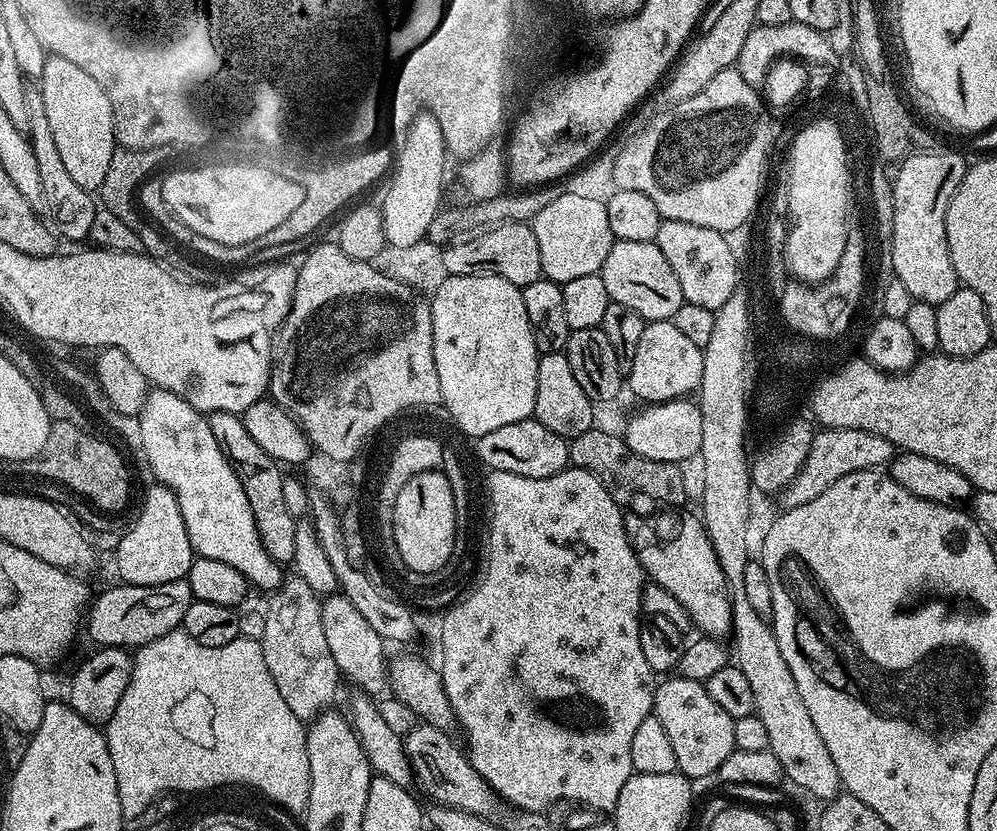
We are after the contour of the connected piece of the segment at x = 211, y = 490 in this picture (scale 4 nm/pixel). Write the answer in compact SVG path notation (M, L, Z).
M156 388L149 391L140 411L139 436L155 479L178 498L178 508L182 510L182 522L186 522L186 534L190 534L193 553L234 566L234 570L243 574L255 589L276 591L284 581L283 567L263 550L258 550L258 528L254 526L250 502L246 502L240 476L224 457L218 438L214 438L210 430L207 415L190 406L190 402L178 394Z

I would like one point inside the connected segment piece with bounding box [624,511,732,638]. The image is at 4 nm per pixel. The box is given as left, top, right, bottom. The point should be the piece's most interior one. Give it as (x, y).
(674, 548)

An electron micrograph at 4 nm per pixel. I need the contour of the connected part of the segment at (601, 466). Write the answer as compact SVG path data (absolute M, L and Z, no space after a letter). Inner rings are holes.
M594 426L586 430L586 434L578 434L578 438L571 440L568 458L571 467L594 474L594 478L598 478L598 482L602 482L602 486L606 486L606 490L618 502L625 502L624 500L638 495L639 492L652 500L672 500L675 496L680 498L684 495L679 464L642 458L642 454L634 454L634 450L630 450L623 435L616 433L615 436L600 426Z

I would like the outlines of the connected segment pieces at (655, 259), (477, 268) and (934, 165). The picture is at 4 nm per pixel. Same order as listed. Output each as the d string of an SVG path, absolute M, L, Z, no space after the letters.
M613 239L610 246L610 254L606 254L606 262L599 271L602 282L606 282L606 294L609 301L622 306L630 306L646 322L649 320L671 320L674 314L684 302L682 286L678 286L678 277L674 275L674 270L670 270L670 262L666 262L666 257L662 255L662 250L651 240L646 242L626 242L625 240Z
M496 222L493 228L479 232L469 235L463 240L453 240L443 245L444 253L439 253L438 258L448 276L497 276L506 278L506 282L510 282L521 290L530 286L530 282L538 282L542 279L544 276L542 253L538 250L538 238L534 238L531 223Z
M918 152L908 157L899 165L900 173L891 181L892 201L894 202L894 238L892 239L892 271L895 279L910 290L913 300L921 300L927 304L939 305L950 298L958 287L954 262L950 262L950 250L946 242L946 210L950 206L950 198L962 182L966 171L966 163L956 152Z

